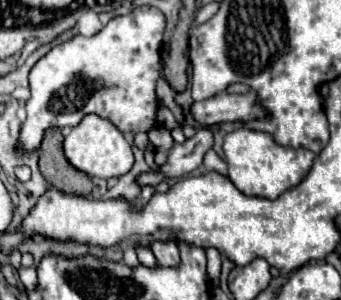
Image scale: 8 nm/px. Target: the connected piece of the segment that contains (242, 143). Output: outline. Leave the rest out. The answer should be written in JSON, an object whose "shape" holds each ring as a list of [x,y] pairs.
{"shape":[[[238,128],[224,136],[224,160],[228,164],[228,178],[246,196],[264,196],[274,200],[282,192],[294,188],[310,170],[314,152],[306,148],[280,146],[268,132]]]}

